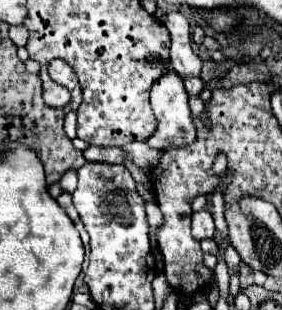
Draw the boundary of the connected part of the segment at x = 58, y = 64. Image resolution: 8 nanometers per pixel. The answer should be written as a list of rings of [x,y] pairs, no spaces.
[[[54,60],[50,64],[50,76],[56,76],[58,84],[64,84],[68,90],[72,90],[72,100],[68,104],[68,112],[76,110],[80,106],[80,100],[82,100],[82,90],[80,90],[80,84],[78,84],[78,78],[76,78],[74,70],[66,62]]]

